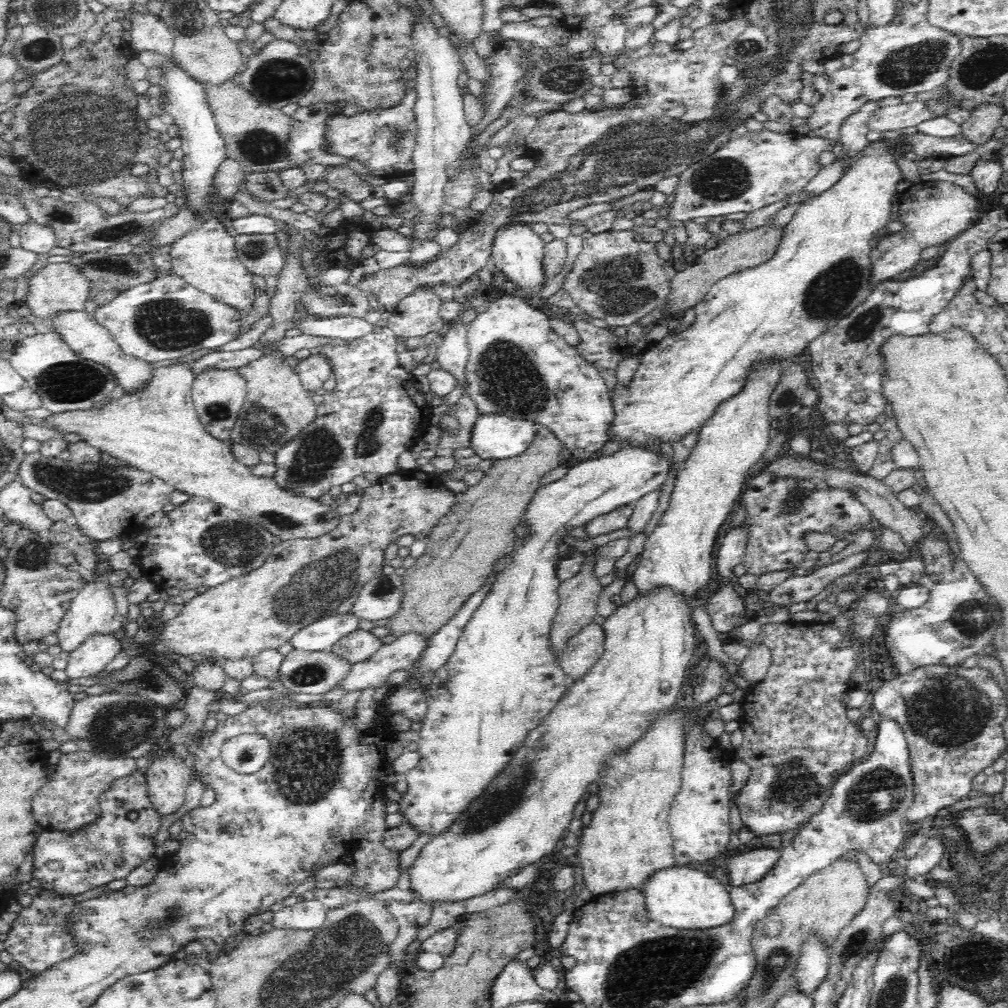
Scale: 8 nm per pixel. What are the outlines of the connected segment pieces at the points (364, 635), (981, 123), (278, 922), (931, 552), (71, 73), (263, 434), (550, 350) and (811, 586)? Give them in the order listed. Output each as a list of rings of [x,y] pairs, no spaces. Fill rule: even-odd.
[[[360,628],[336,642],[332,650],[354,665],[370,659],[382,646],[382,640],[378,636],[374,636],[370,630]]]
[[[987,102],[975,106],[971,110],[968,121],[962,125],[962,135],[973,144],[988,142],[994,136],[1006,109],[1002,104]]]
[[[304,900],[273,913],[275,929],[312,930],[322,926],[329,908],[318,900]]]
[[[938,527],[930,530],[917,542],[917,554],[925,564],[925,573],[919,578],[918,584],[929,590],[929,599],[920,608],[906,609],[895,614],[889,623],[884,644],[898,673],[908,672],[910,669],[922,668],[928,664],[956,665],[970,656],[978,656],[983,649],[993,644],[998,628],[1002,625],[1003,612],[998,601],[988,594],[986,585],[969,570],[967,562],[960,554],[954,555],[953,541],[945,536]],[[940,574],[940,580],[934,582],[934,576]]]
[[[120,21],[108,22],[98,42],[80,41],[76,47],[64,50],[58,64],[28,78],[30,88],[14,106],[14,117],[5,138],[12,146],[13,161],[29,183],[36,186],[50,182],[64,191],[74,189],[92,198],[115,200],[122,208],[128,208],[137,198],[166,197],[169,193],[168,188],[158,184],[156,172],[171,136],[167,132],[160,134],[160,139],[149,136],[147,124],[136,110],[135,98],[129,89],[124,89],[126,63],[133,53],[129,43],[122,40],[123,30]]]
[[[264,348],[262,351],[264,351],[264,356],[250,362],[245,367],[237,368],[237,374],[246,381],[247,393],[231,437],[232,442],[250,446],[259,453],[273,453],[286,444],[286,441],[292,440],[302,432],[317,417],[317,406],[312,401],[312,395],[303,387],[299,374],[286,363],[286,356],[271,348]]]
[[[502,288],[484,290],[485,303],[467,330],[469,359],[464,367],[466,391],[474,400],[478,414],[505,414],[515,420],[528,420],[546,426],[570,450],[570,458],[585,461],[592,458],[606,442],[616,416],[614,401],[604,378],[588,364],[562,336],[554,332],[550,316],[526,303],[522,294]]]
[[[869,551],[850,556],[836,564],[828,564],[805,576],[791,576],[783,580],[778,586],[769,590],[769,601],[775,606],[791,608],[799,602],[809,602],[810,599],[822,592],[836,577],[847,575],[854,567],[860,567],[866,562]]]

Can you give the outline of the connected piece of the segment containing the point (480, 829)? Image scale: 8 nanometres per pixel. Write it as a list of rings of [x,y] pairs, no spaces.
[[[658,585],[645,593],[639,592],[606,618],[605,652],[601,660],[566,690],[544,720],[526,735],[510,762],[454,817],[450,826],[432,835],[421,848],[409,871],[410,889],[421,896],[429,911],[435,902],[483,896],[528,864],[554,853],[560,836],[574,817],[576,803],[595,781],[606,758],[616,749],[632,744],[660,711],[666,712],[670,705],[679,702],[684,673],[700,640],[692,615],[692,606],[682,591]]]

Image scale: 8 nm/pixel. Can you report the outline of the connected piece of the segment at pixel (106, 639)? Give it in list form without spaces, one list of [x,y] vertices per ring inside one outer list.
[[[96,632],[69,654],[69,664],[65,669],[68,679],[94,676],[103,671],[107,664],[122,651],[122,642],[114,634]]]

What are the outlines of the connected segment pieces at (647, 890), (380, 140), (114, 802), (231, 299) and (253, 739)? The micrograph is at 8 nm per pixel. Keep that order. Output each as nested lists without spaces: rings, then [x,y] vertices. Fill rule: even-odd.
[[[675,864],[650,873],[640,889],[645,910],[652,920],[674,928],[705,929],[727,923],[734,916],[734,906],[725,886],[718,874]]]
[[[410,88],[400,104],[390,108],[359,110],[353,116],[338,113],[325,120],[325,144],[327,154],[338,154],[346,160],[360,162],[370,176],[392,179],[398,172],[413,173],[413,152],[416,148],[417,122],[414,112],[417,92]]]
[[[140,770],[131,772],[129,775],[111,781],[109,787],[97,798],[99,806],[98,818],[85,824],[82,828],[73,831],[60,831],[43,829],[34,845],[34,872],[33,877],[40,882],[43,889],[56,894],[69,895],[74,898],[76,894],[88,892],[92,888],[100,888],[112,880],[126,878],[136,867],[146,862],[155,851],[159,850],[154,838],[160,832],[160,813],[154,809],[150,795],[148,795],[148,783]],[[130,810],[139,811],[136,820],[128,820]]]
[[[217,216],[207,217],[202,224],[186,231],[170,244],[170,256],[174,275],[180,276],[193,288],[211,295],[214,299],[238,307],[246,314],[252,310],[258,297],[252,274],[237,257],[235,236],[231,236],[226,226]]]
[[[244,734],[232,737],[222,745],[221,758],[234,772],[252,775],[262,769],[270,758],[270,746],[257,734]]]

